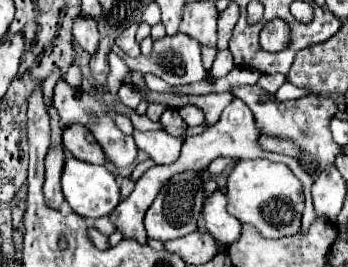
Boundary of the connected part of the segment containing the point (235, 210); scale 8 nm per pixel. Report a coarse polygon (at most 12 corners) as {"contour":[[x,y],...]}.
{"contour":[[240,160],[228,212],[264,238],[300,230],[304,190],[286,164]]}

